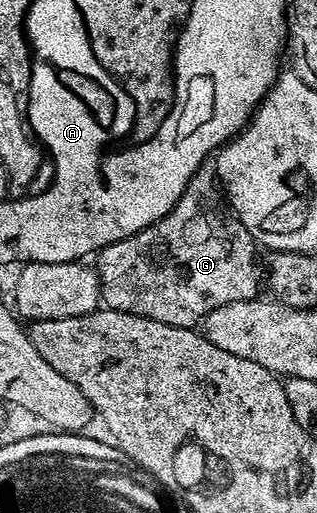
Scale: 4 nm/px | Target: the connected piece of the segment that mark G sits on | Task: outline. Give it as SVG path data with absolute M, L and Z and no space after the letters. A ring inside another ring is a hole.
M206 161L198 170L196 170L194 177L190 177L190 181L186 185L186 189L182 193L180 200L177 201L158 221L154 221L146 229L142 229L138 233L134 233L122 241L114 241L110 245L103 247L95 256L96 263L94 262L94 270L96 276L100 278L100 297L103 306L107 308L107 310L134 313L135 315L141 315L142 317L153 319L154 321L162 321L166 325L174 325L175 327L195 328L197 325L203 324L204 318L214 309L218 309L222 305L230 305L234 301L255 299L261 294L262 263L259 263L259 261L256 260L256 251L258 252L256 240L253 239L250 232L246 229L246 225L242 225L237 221L226 202L226 196L220 185L220 178L216 176L215 162Z

